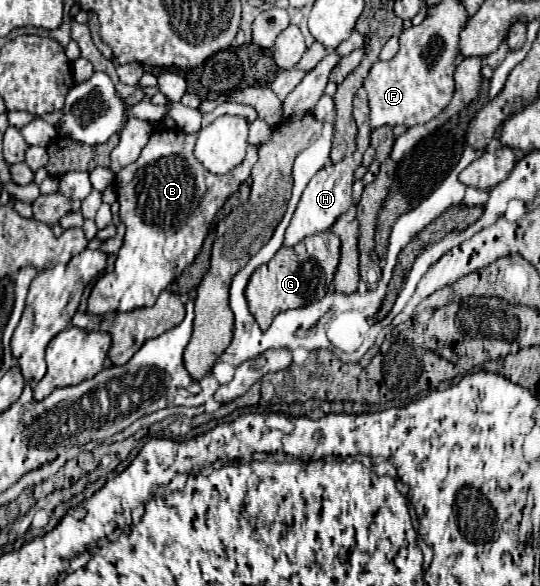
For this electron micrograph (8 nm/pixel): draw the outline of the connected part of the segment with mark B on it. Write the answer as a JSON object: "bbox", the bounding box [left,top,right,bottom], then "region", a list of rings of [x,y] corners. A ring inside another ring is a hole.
{"bbox":[87,128,257,316],"region":[[[157,128],[151,134],[151,140],[145,144],[141,156],[135,164],[129,164],[115,176],[115,192],[119,196],[119,218],[125,222],[127,232],[121,250],[117,252],[115,268],[113,272],[107,272],[99,276],[95,282],[87,312],[93,316],[103,316],[107,312],[129,312],[143,306],[153,306],[155,298],[161,290],[165,290],[197,256],[201,250],[201,244],[209,232],[209,224],[217,210],[225,204],[225,200],[239,190],[239,186],[249,178],[253,164],[257,162],[257,146],[247,148],[245,160],[235,166],[231,172],[223,176],[209,174],[201,162],[193,156],[193,144],[195,144],[195,132],[185,134],[173,128]]]}

